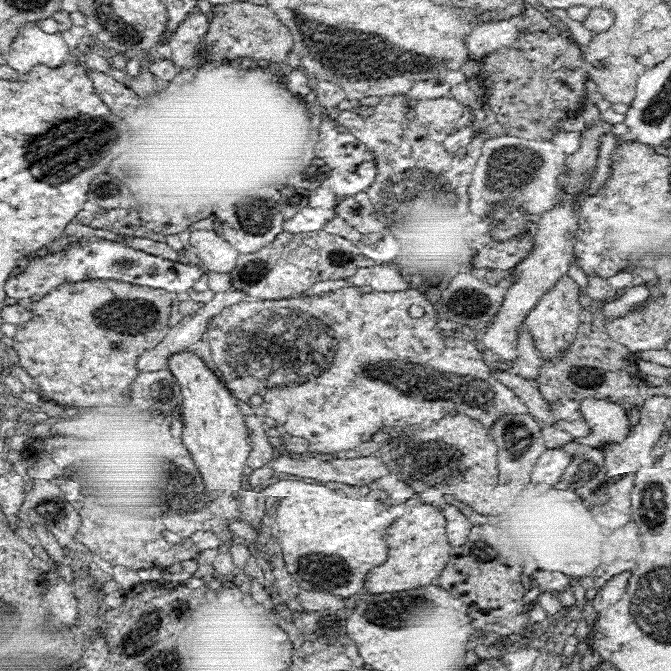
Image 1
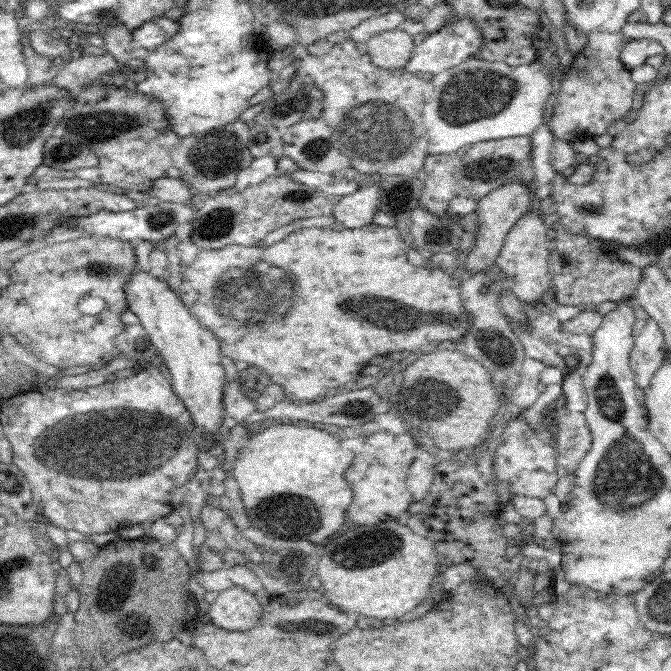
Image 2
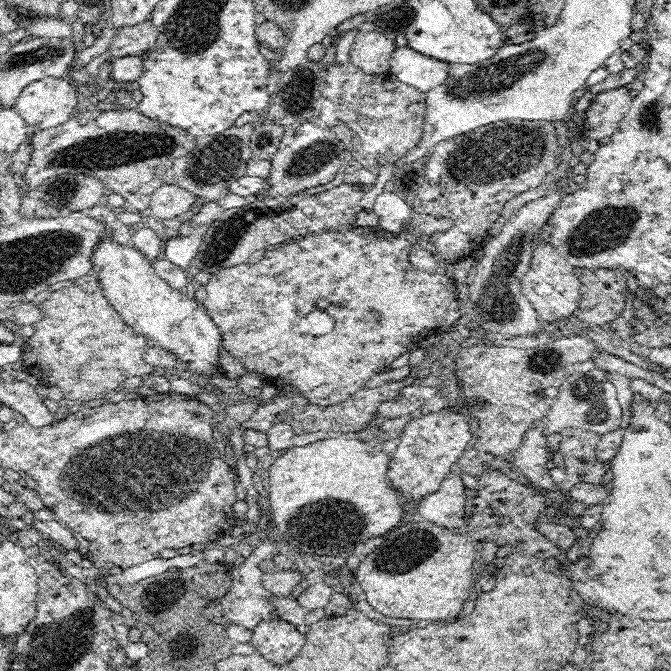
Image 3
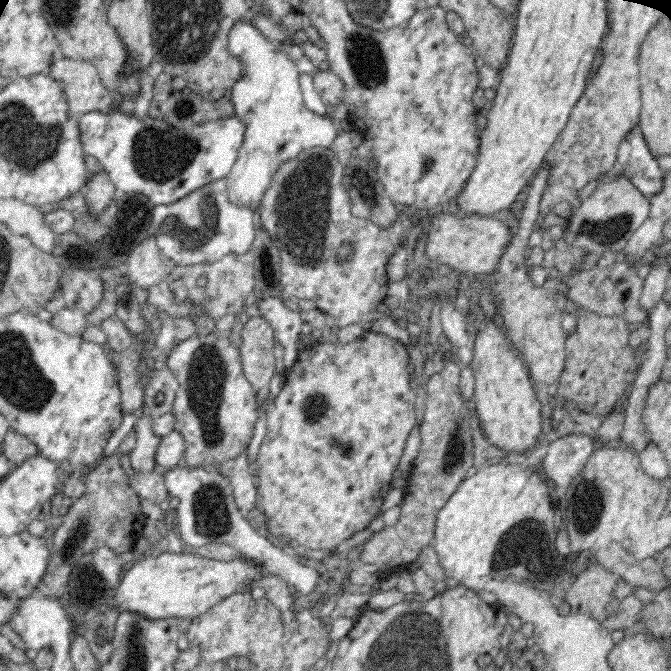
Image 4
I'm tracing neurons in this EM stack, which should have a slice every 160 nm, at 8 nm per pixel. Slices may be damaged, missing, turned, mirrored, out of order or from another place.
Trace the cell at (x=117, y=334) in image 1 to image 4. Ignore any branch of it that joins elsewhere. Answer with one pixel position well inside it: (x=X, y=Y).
(x=243, y=639)

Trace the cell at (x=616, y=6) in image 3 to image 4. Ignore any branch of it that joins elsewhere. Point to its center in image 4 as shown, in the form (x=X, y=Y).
(x=268, y=97)

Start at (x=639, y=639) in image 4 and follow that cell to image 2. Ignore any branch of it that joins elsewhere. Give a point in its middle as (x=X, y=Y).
(x=235, y=611)

